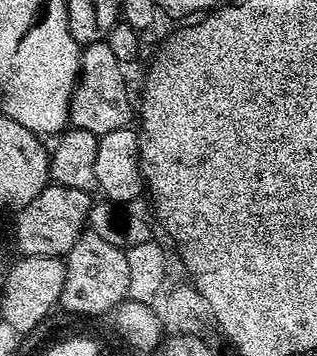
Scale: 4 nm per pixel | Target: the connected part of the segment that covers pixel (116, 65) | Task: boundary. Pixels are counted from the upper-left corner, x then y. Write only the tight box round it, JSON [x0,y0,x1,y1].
[69,41,130,138]

